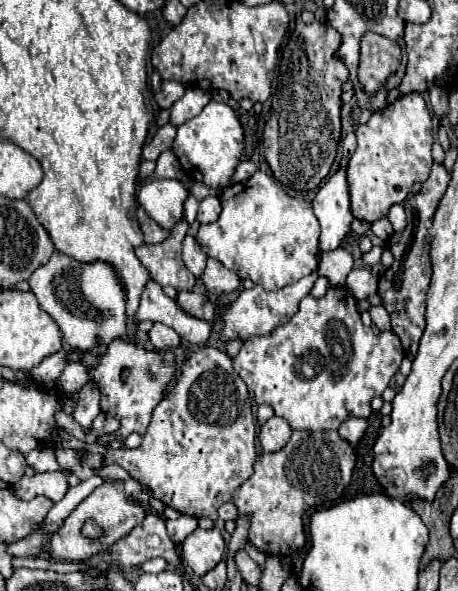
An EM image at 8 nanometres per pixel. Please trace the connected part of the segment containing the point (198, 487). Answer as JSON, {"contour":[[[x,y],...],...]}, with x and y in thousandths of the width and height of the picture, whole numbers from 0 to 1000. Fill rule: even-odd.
{"contour":[[[437,587],[402,618],[397,631],[371,662],[367,672],[336,692],[332,712],[323,719],[323,729],[314,736],[314,746],[301,760],[245,760],[236,756],[231,777],[218,770],[188,770],[183,777],[170,777],[170,766],[162,760],[127,760],[122,763],[127,787],[135,794],[157,797],[179,814],[205,804],[205,794],[240,783],[258,783],[271,790],[297,814],[323,821],[341,844],[349,844],[358,854],[432,878],[476,878],[476,858],[493,848],[502,848],[515,834],[515,827],[550,804],[550,790],[559,780],[559,712],[550,702],[550,682],[546,665],[524,641],[524,635],[507,631],[507,607],[489,594],[472,594],[467,587]]]}

